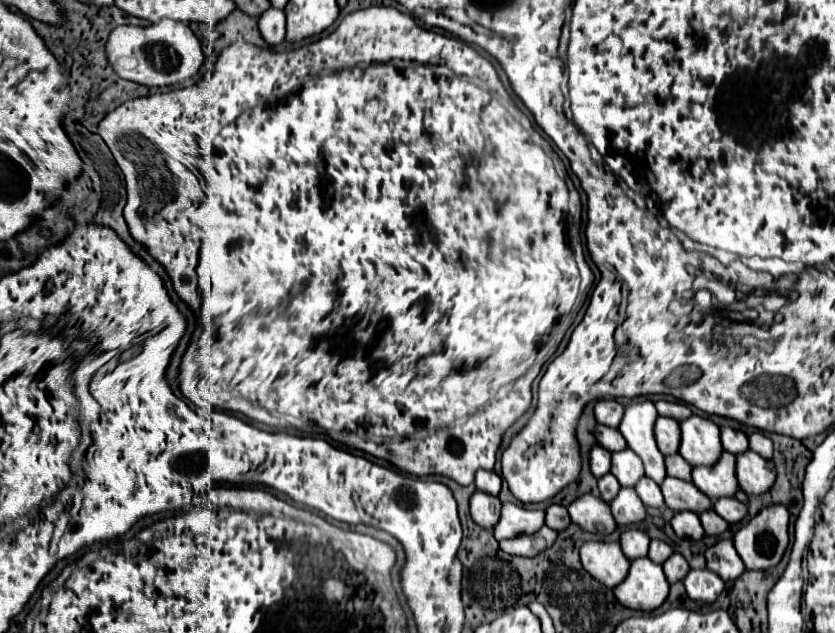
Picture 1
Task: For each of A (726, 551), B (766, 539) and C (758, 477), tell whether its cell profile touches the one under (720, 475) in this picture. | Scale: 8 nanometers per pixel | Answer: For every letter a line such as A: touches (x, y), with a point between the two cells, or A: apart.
A: apart
B: apart
C: touches (735, 472)

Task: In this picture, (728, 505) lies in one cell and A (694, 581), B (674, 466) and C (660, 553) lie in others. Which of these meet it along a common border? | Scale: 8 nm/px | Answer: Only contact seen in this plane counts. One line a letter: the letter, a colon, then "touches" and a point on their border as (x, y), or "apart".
A: apart
B: apart
C: apart

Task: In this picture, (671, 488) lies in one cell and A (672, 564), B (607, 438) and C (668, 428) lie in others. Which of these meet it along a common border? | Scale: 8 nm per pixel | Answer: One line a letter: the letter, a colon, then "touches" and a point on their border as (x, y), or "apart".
A: apart
B: apart
C: apart

